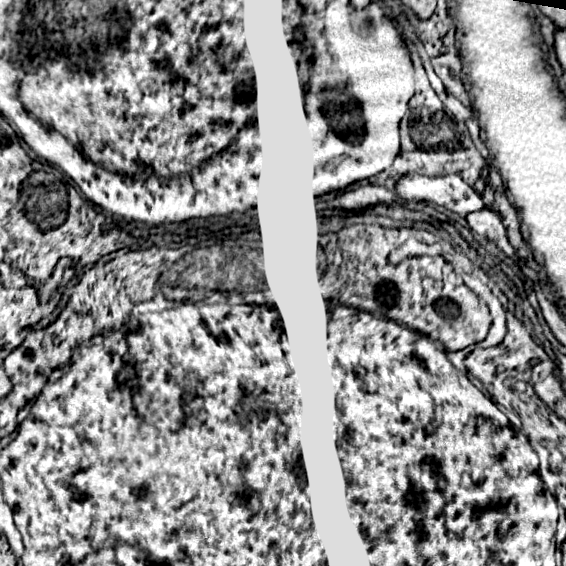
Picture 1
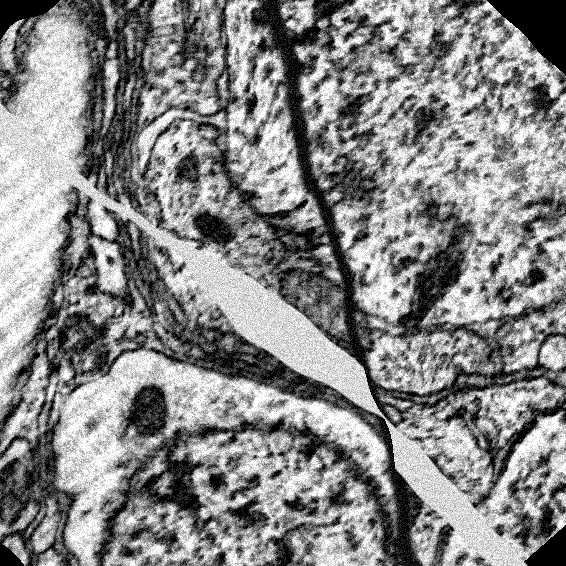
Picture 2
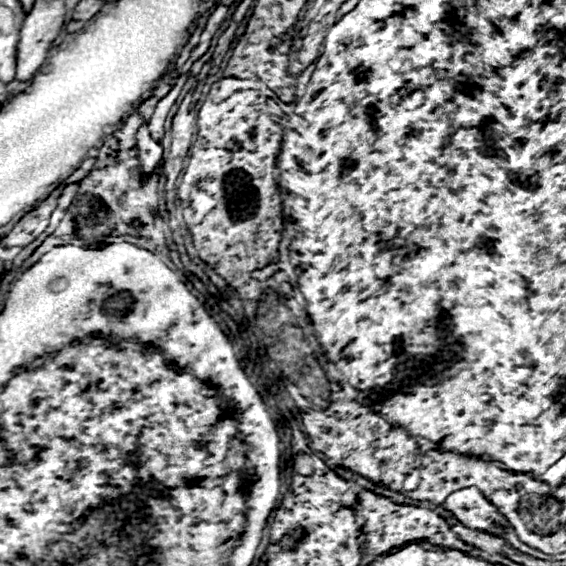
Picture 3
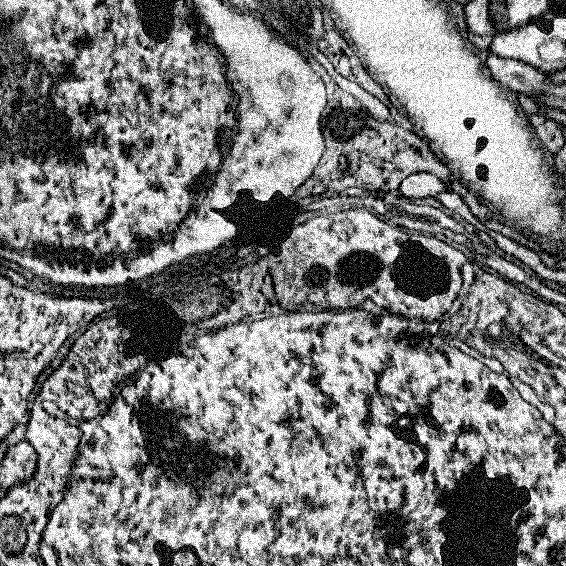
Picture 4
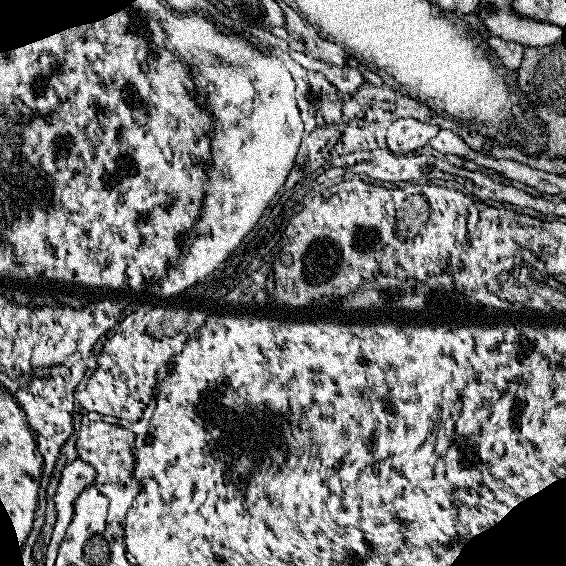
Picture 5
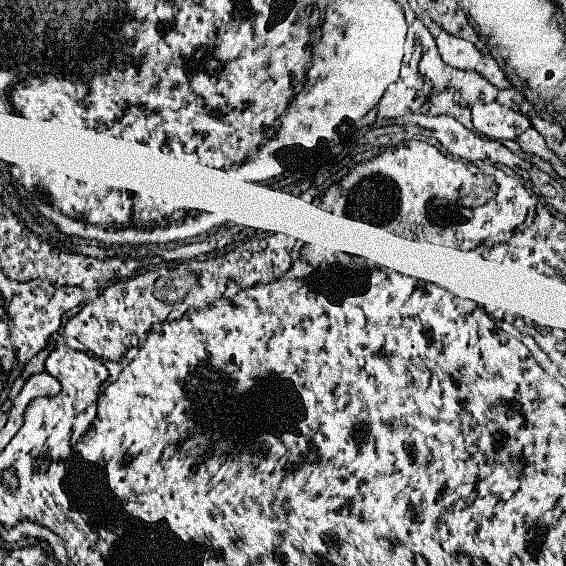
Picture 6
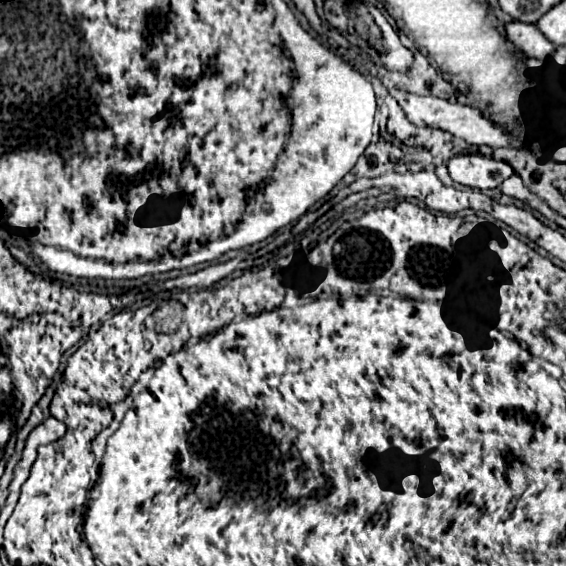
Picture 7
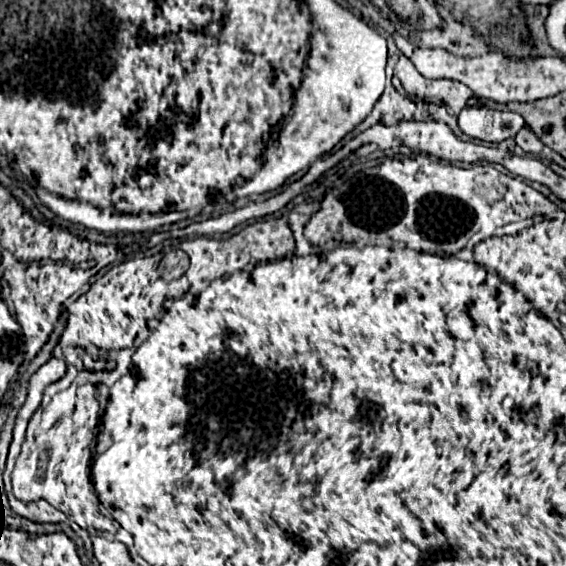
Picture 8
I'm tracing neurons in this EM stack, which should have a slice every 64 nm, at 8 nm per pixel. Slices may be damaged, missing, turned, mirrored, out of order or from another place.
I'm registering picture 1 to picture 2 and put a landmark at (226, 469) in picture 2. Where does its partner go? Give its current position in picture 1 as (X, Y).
(208, 111)

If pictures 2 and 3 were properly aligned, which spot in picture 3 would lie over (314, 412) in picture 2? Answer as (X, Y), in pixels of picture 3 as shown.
(246, 398)

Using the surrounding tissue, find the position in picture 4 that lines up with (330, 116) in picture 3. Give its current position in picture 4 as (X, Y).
(426, 370)

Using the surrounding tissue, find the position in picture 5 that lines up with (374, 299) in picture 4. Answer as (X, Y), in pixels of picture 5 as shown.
(386, 272)

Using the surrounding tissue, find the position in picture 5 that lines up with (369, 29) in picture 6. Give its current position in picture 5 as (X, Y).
(260, 100)

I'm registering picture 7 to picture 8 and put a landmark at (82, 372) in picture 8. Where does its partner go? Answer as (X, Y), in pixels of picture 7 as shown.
(75, 425)

